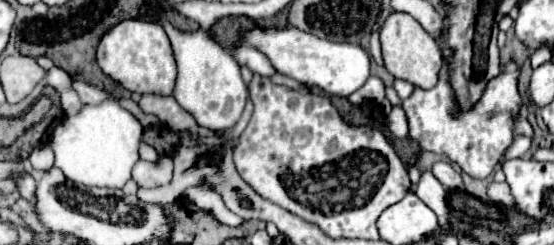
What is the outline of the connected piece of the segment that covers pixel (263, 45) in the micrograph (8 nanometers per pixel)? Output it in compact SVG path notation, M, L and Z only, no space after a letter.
M255 26L243 32L243 42L263 52L279 74L285 74L305 86L317 86L327 94L349 96L355 90L359 90L371 76L369 56L359 44L341 44L341 42L321 40L293 26L287 26L281 30L275 26L271 28Z

